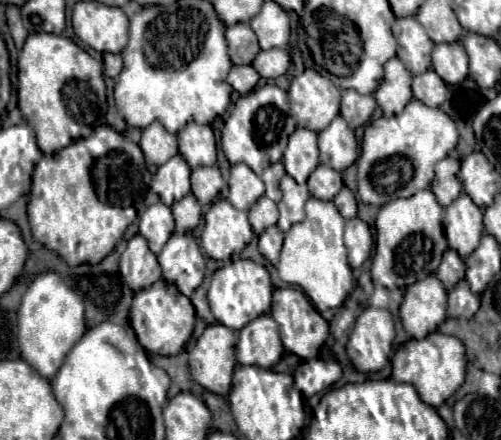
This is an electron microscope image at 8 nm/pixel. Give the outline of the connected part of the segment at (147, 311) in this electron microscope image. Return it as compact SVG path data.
M155 281L151 287L137 291L131 305L129 315L131 327L137 333L137 339L148 353L157 355L177 355L183 351L185 343L189 341L195 325L195 309L191 301L179 293L179 289L173 283Z

